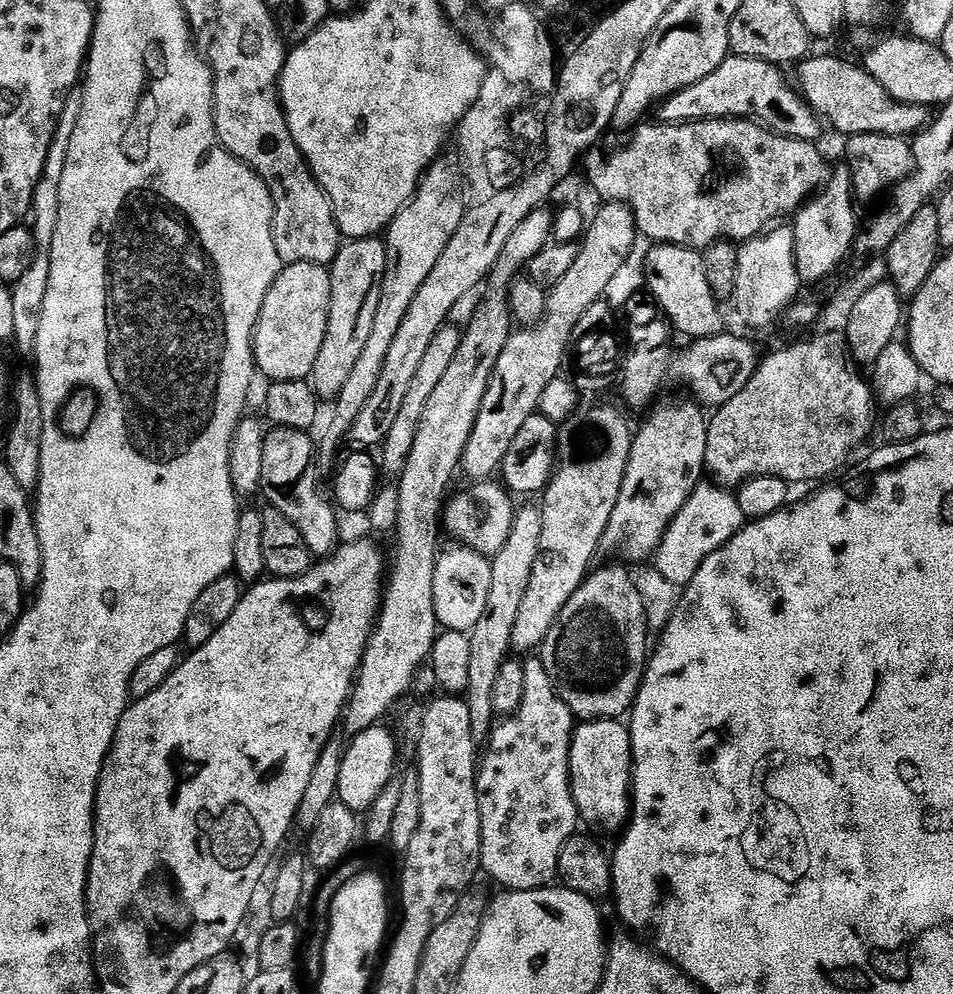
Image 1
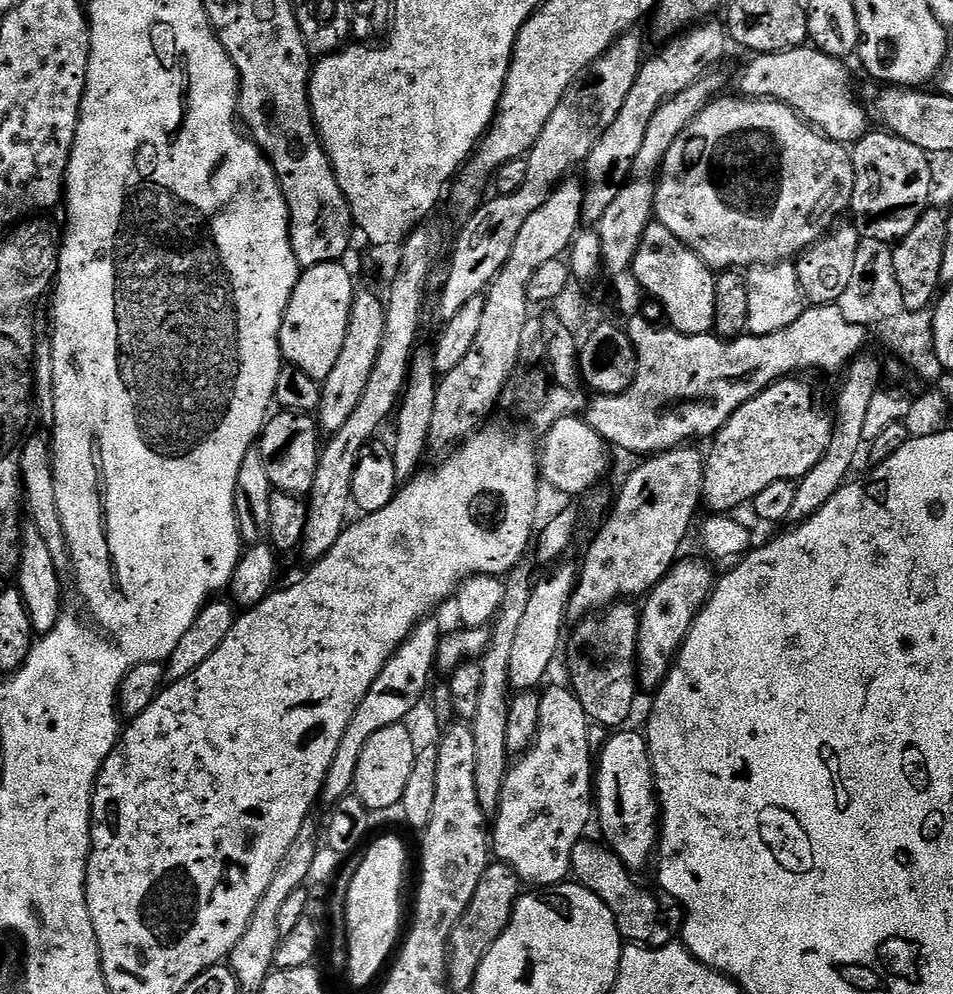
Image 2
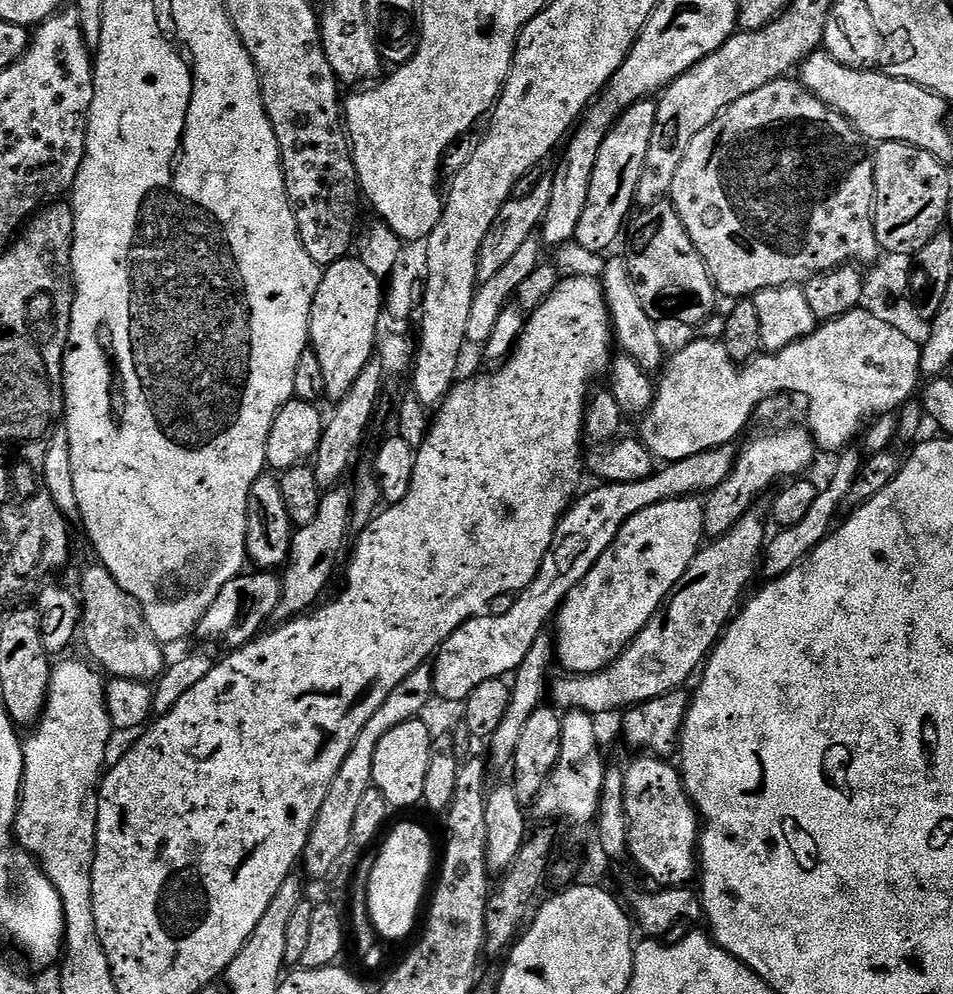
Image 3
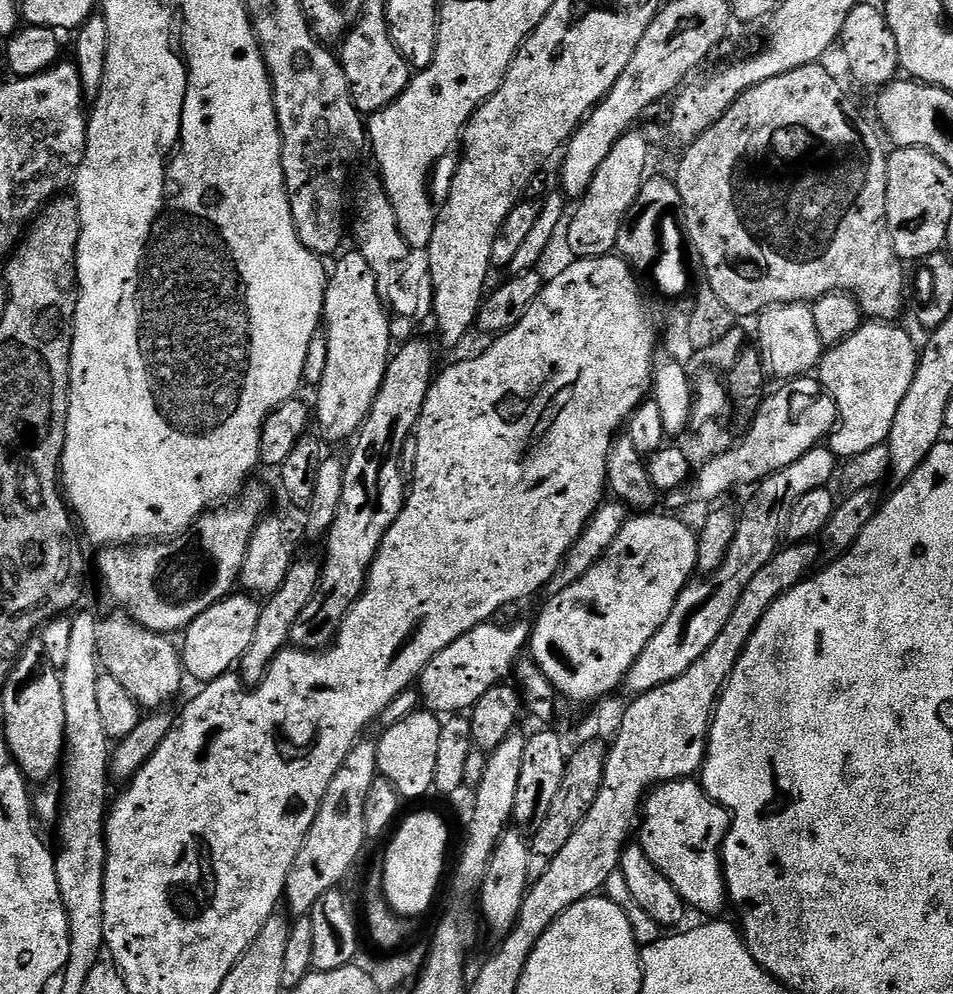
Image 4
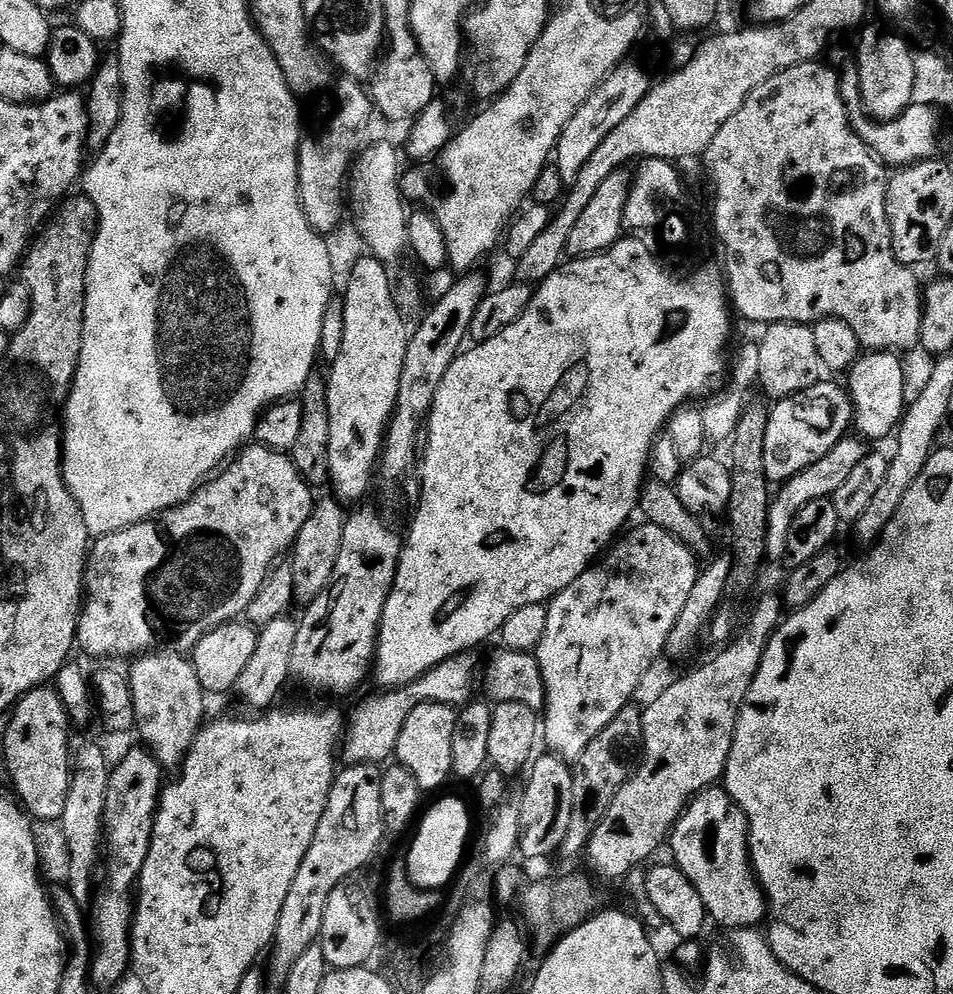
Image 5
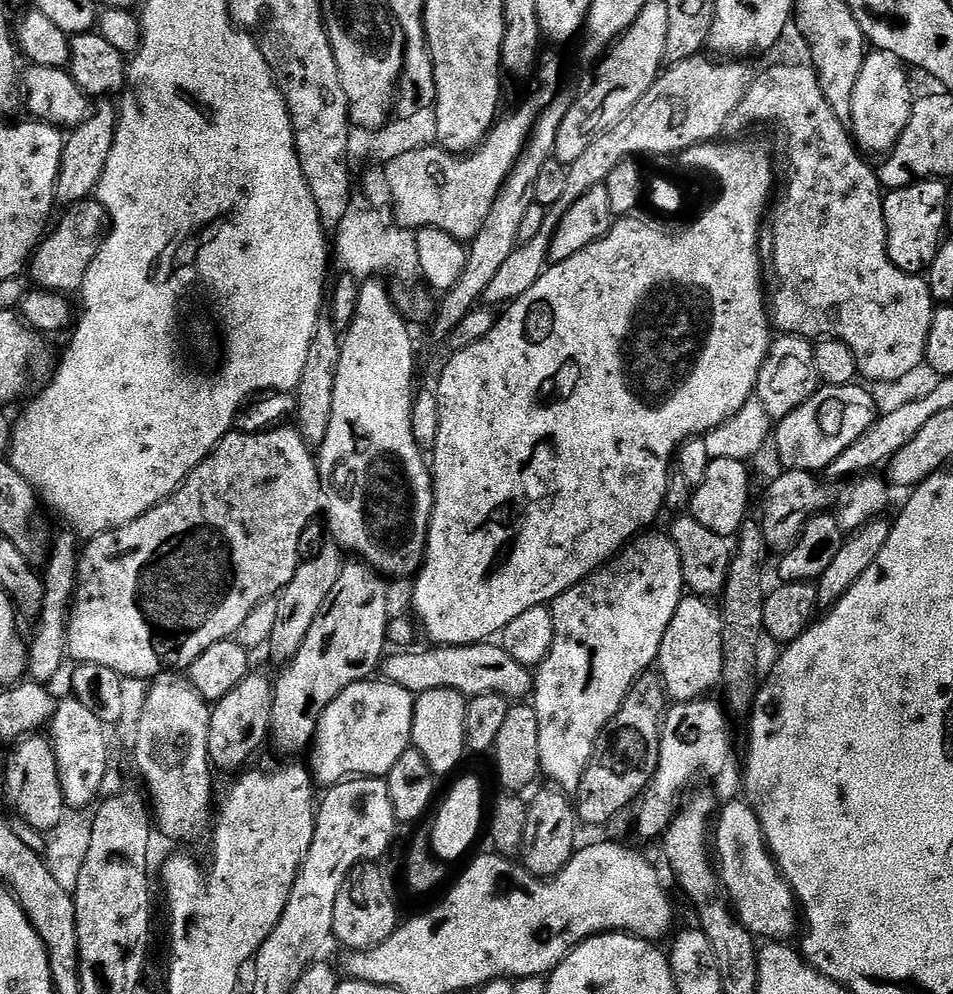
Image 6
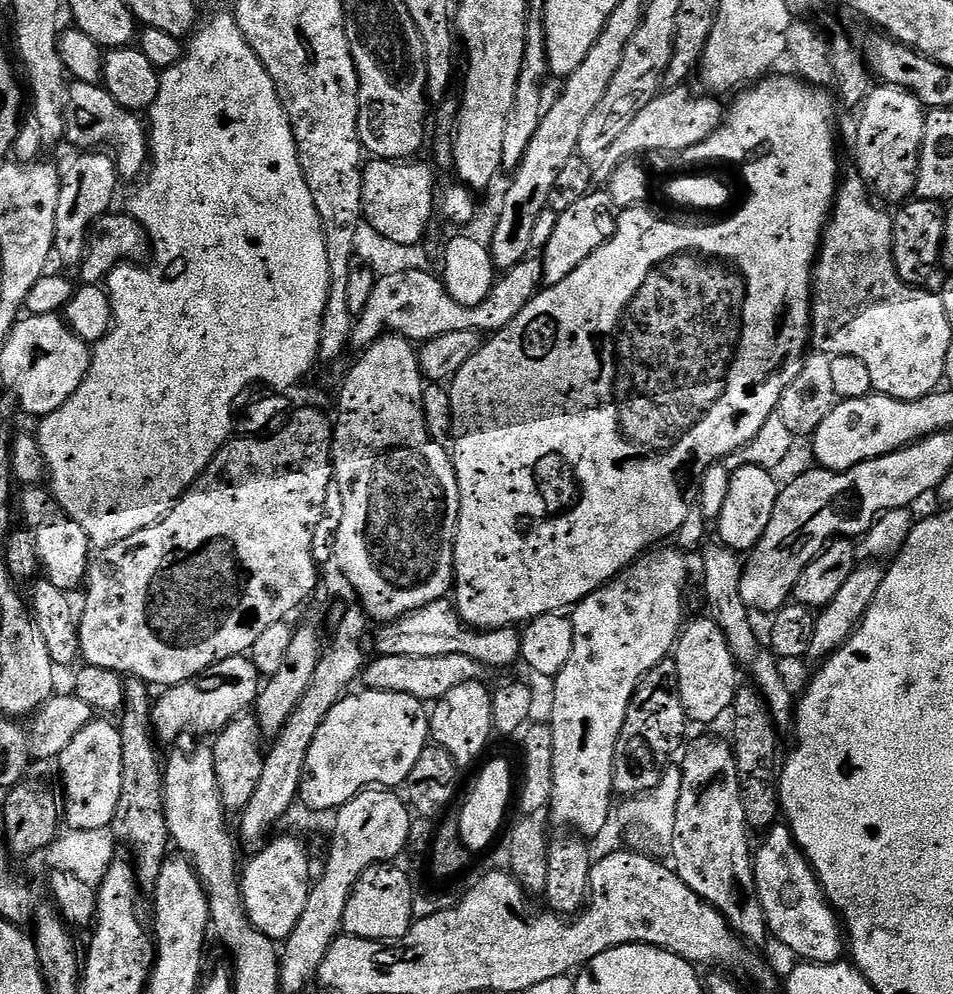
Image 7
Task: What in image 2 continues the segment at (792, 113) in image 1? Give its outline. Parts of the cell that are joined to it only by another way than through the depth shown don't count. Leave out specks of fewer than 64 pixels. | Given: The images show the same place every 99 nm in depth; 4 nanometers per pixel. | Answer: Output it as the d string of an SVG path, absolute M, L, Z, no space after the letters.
M803 46L768 55L760 54L752 60L740 80L740 88L744 91L741 93L745 97L782 102L796 109L813 128L845 146L851 146L868 135L868 116L856 101L856 92L844 69L843 59L828 56L815 46Z

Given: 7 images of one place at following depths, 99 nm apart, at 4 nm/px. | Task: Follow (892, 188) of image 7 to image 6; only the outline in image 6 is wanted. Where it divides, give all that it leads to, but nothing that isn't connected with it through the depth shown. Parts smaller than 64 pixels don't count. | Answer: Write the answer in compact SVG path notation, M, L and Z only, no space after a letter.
M879 50L867 53L853 94L853 122L850 125L857 145L865 153L891 153L892 149L905 139L914 111L912 84L908 81L907 74L909 75L902 67L902 61L894 54Z

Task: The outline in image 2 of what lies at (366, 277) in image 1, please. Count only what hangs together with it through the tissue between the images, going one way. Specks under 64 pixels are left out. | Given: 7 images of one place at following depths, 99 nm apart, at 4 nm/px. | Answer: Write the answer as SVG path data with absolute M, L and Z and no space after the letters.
M364 291L357 295L356 302L352 305L352 326L348 330L348 341L344 346L344 352L340 355L335 368L327 373L328 381L324 380L322 384L318 424L325 433L335 434L342 431L362 402L383 344L385 311L382 300L380 302L378 297Z

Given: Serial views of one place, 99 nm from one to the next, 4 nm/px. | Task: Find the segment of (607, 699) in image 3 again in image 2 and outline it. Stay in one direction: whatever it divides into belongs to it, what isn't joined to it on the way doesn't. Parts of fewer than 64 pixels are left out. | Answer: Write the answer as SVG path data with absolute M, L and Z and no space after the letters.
M685 559L677 563L662 583L647 593L640 615L640 636L637 642L638 684L641 689L659 689L677 663L692 625L697 621L705 604L712 597L714 578L704 564Z

